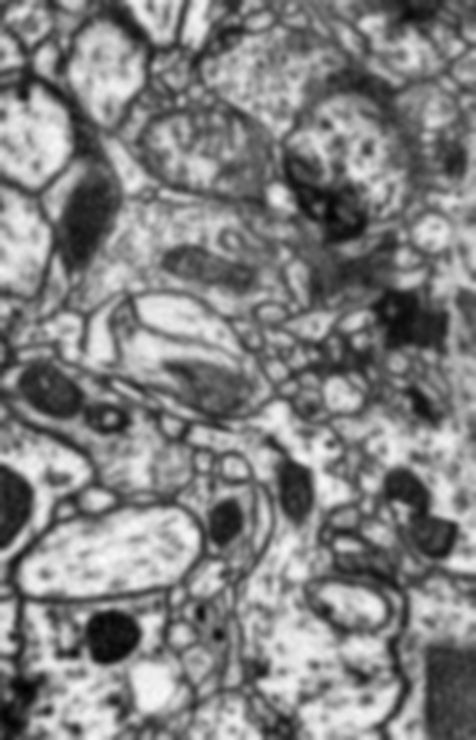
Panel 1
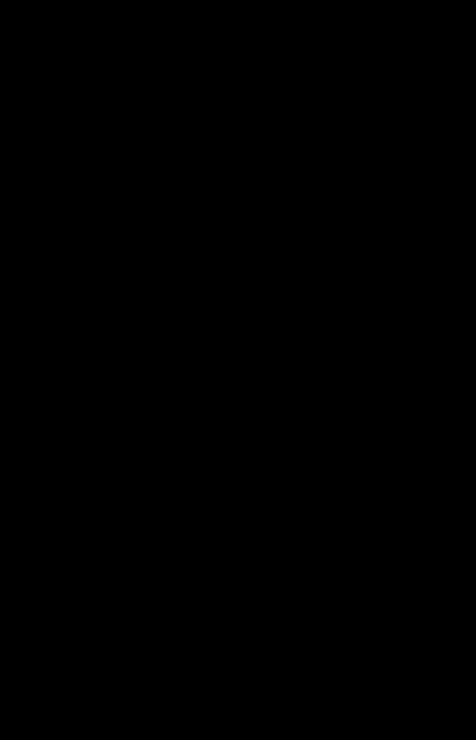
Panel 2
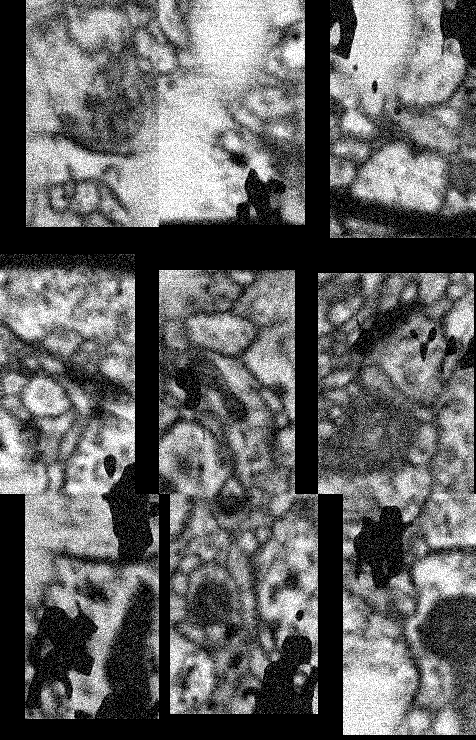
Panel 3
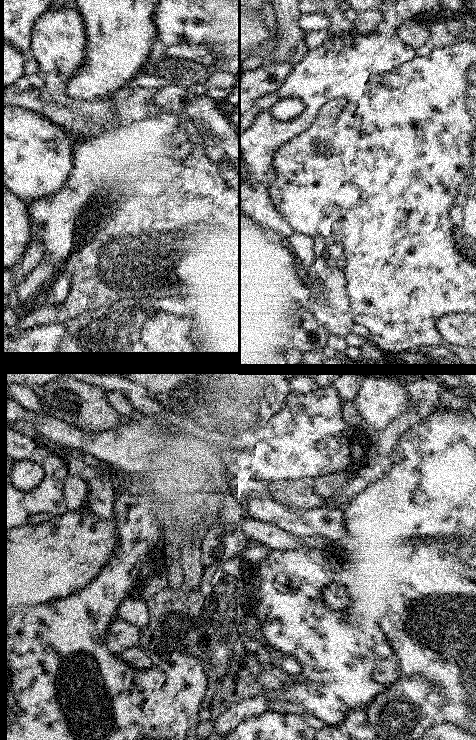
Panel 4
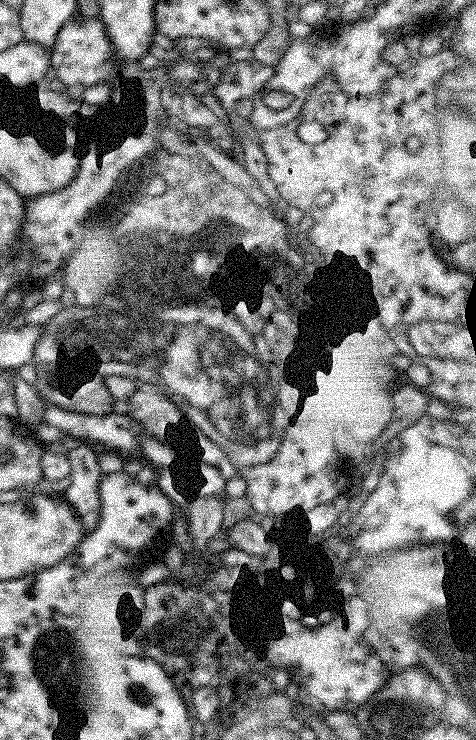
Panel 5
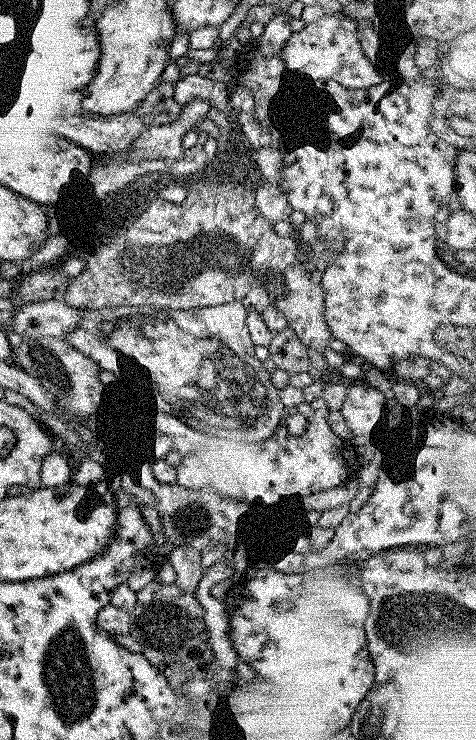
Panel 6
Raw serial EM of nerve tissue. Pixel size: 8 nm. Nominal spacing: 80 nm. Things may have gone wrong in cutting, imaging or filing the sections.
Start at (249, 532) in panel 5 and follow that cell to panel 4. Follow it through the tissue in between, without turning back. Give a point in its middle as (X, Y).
(324, 522)

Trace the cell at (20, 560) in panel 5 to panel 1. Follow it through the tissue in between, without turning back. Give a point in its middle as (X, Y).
(129, 550)

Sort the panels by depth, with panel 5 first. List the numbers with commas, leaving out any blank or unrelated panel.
5, 4, 6, 3, 1

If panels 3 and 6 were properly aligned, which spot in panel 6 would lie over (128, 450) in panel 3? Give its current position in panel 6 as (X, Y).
(429, 453)

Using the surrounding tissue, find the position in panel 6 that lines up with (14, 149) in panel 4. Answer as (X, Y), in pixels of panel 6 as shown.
(24, 160)

